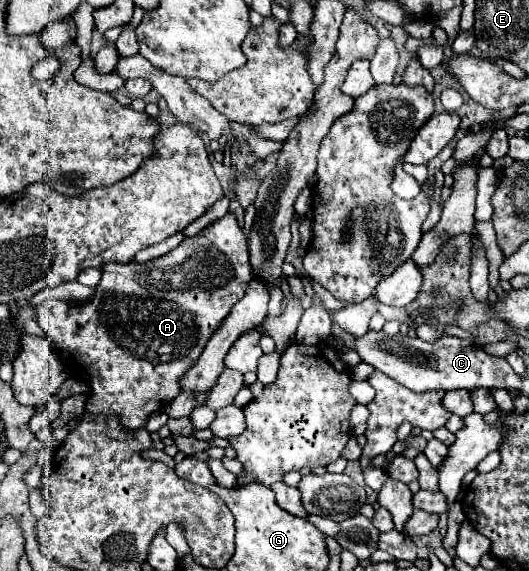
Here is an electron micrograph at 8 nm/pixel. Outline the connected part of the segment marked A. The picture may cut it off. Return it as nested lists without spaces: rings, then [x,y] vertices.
[[[227,213],[159,259],[147,263],[107,263],[101,271],[103,277],[91,301],[71,305],[59,299],[47,299],[37,307],[39,325],[59,349],[59,357],[69,375],[89,385],[87,409],[91,413],[115,413],[125,427],[141,429],[155,411],[161,411],[163,405],[171,403],[181,393],[181,377],[197,363],[205,343],[229,309],[243,299],[245,287],[253,277],[247,237],[235,217]]]

